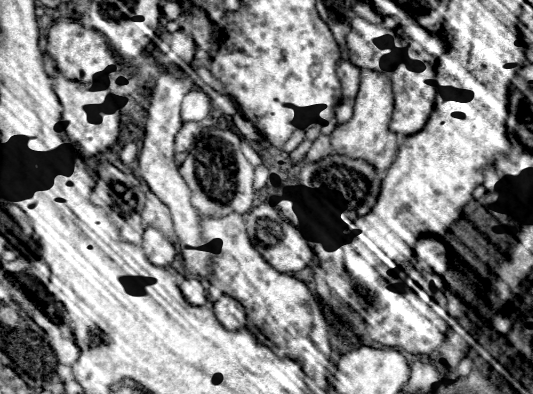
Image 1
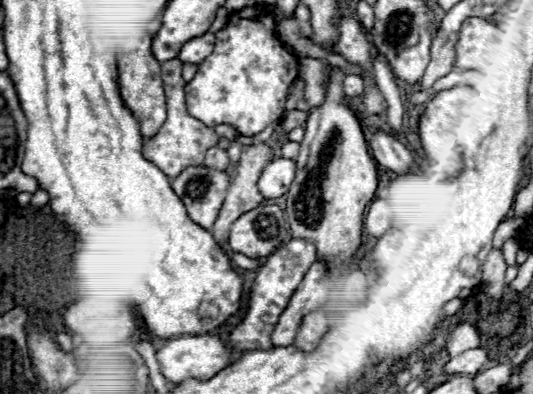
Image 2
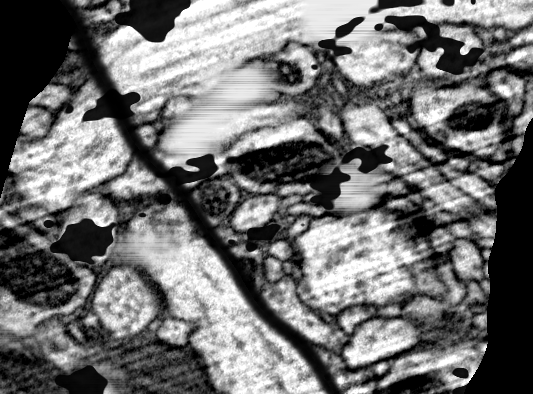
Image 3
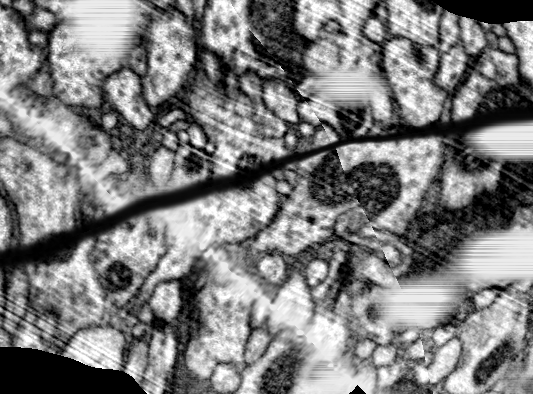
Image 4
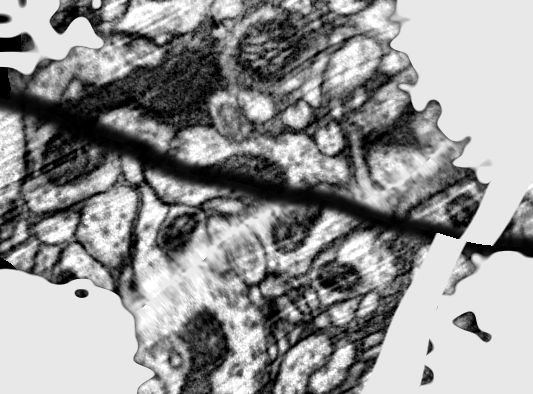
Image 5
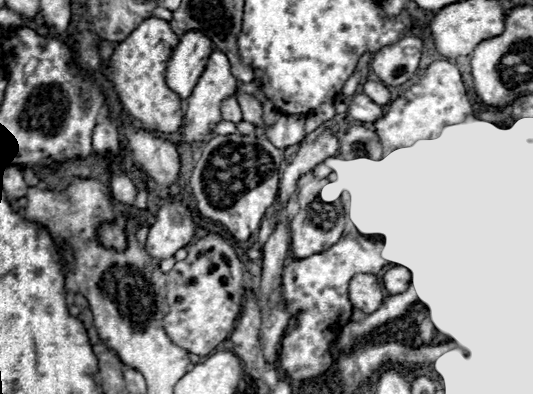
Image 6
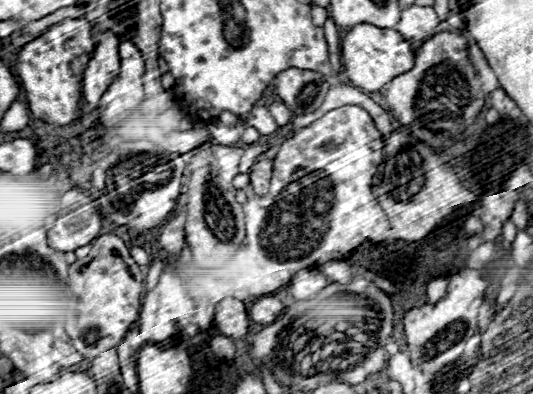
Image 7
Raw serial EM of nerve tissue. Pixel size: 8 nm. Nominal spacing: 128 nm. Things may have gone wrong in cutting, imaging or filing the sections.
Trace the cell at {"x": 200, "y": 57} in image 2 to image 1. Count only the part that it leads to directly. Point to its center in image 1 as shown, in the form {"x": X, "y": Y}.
{"x": 350, "y": 75}

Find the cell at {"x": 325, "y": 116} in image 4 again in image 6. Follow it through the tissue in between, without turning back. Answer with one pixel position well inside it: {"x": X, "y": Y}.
{"x": 394, "y": 64}

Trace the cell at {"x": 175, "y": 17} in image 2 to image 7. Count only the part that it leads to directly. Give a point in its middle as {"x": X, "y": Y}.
{"x": 103, "y": 69}

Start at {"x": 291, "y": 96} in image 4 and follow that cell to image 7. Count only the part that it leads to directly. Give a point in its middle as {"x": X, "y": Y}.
{"x": 260, "y": 118}

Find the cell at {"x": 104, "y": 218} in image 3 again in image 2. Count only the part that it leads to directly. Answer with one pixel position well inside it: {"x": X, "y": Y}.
{"x": 203, "y": 357}

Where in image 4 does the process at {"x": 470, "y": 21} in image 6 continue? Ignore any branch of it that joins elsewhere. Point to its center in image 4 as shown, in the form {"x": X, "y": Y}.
{"x": 409, "y": 69}

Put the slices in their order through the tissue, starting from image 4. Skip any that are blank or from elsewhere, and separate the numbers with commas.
4, 5, 7, 6, 1, 3, 2

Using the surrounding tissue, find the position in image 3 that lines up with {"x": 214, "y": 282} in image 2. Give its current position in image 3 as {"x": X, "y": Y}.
{"x": 179, "y": 217}

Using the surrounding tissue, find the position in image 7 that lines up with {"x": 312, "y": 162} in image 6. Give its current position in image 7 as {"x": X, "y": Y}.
{"x": 217, "y": 176}

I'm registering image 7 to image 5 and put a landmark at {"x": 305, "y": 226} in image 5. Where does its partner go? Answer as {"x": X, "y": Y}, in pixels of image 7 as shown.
{"x": 203, "y": 185}

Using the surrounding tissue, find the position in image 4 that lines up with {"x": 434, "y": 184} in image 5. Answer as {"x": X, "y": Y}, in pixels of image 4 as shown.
{"x": 147, "y": 284}

